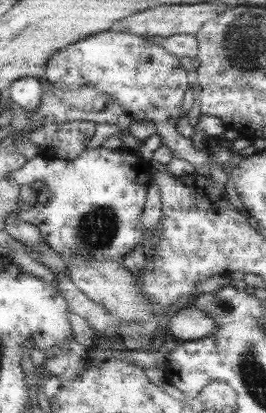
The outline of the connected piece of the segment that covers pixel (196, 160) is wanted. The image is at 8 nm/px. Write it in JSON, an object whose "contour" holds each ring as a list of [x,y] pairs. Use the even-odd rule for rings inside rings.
{"contour":[[[115,30],[89,36],[57,53],[48,64],[45,78],[63,90],[96,86],[121,103],[136,122],[155,123],[162,144],[171,148],[173,158],[187,160],[196,169],[209,159],[209,152],[196,149],[189,138],[177,132],[177,120],[185,116],[183,94],[189,88],[187,70],[181,68],[175,55],[149,38]]]}

